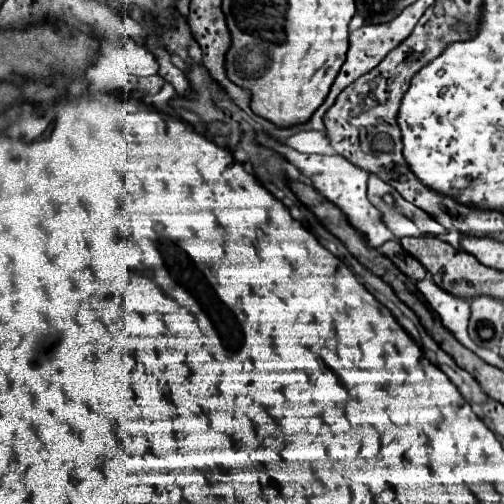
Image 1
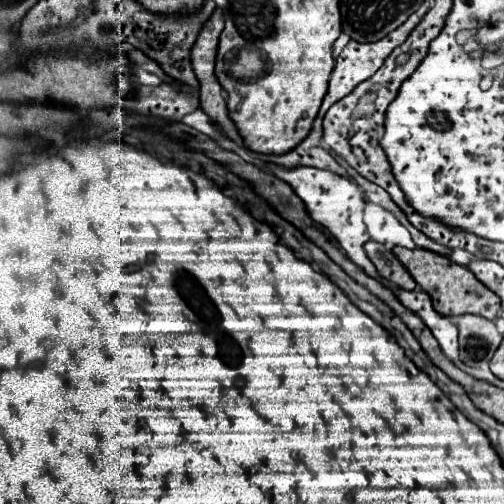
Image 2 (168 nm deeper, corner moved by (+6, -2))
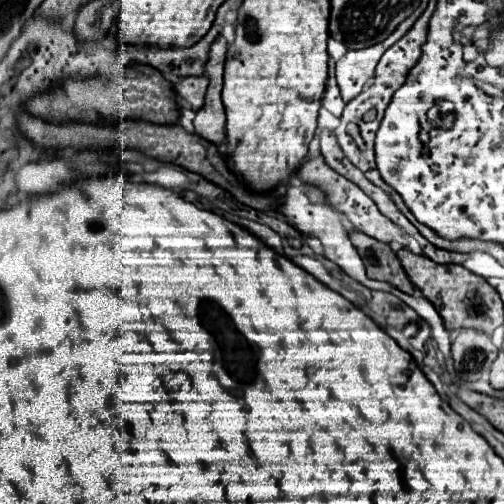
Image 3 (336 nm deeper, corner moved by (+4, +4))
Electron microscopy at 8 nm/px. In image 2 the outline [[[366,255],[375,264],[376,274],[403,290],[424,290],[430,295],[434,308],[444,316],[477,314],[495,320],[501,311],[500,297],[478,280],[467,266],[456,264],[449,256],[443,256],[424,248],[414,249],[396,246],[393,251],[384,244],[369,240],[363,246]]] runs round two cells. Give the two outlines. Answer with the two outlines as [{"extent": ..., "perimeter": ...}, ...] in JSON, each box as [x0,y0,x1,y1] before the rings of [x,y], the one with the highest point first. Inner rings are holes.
[{"extent":[363,240,417,290],"perimeter":[[[369,240],[363,246],[366,255],[375,264],[376,274],[387,279],[391,284],[403,290],[416,290],[417,283],[396,257],[393,251],[387,249],[384,244],[375,240]]]},{"extent":[393,246,501,320],"perimeter":[[[396,246],[393,253],[410,272],[417,287],[430,295],[434,308],[444,316],[477,314],[495,320],[501,311],[500,297],[478,280],[467,266],[456,264],[449,256],[443,256],[424,248],[414,249]]]}]

